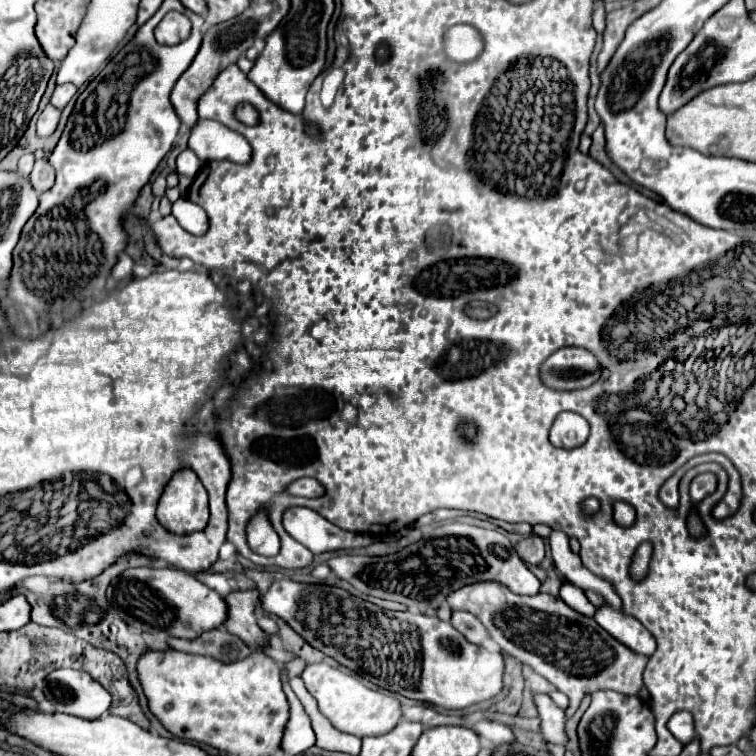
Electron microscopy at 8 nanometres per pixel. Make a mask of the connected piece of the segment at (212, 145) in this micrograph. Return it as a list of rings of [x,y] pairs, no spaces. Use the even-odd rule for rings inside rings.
[[[199,120],[191,130],[189,148],[203,160],[231,160],[243,164],[251,156],[251,146],[237,132],[215,120]]]

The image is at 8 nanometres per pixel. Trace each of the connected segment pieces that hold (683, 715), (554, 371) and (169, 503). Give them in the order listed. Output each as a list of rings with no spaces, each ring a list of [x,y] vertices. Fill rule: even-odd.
[[[677,712],[671,716],[669,720],[669,730],[671,734],[681,742],[681,744],[689,744],[697,738],[697,732],[695,732],[695,724],[693,724],[693,716],[689,712]]]
[[[561,348],[547,358],[541,370],[541,378],[555,390],[587,388],[599,378],[599,364],[593,354],[583,348]]]
[[[189,468],[175,472],[159,498],[157,518],[175,534],[190,534],[206,527],[208,494],[195,472]]]

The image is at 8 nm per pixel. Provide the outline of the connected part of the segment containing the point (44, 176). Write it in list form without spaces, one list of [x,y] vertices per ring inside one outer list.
[[[39,158],[35,162],[35,168],[33,168],[33,172],[31,172],[29,178],[31,178],[33,190],[37,194],[41,194],[41,192],[45,192],[45,190],[49,190],[53,186],[53,182],[55,182],[55,170],[51,170],[51,164],[47,162],[47,158]]]

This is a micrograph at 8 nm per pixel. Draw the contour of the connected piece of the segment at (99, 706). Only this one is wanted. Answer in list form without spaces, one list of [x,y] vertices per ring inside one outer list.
[[[55,670],[43,682],[47,700],[55,704],[55,712],[95,720],[103,716],[111,704],[109,692],[99,686],[87,672]]]

